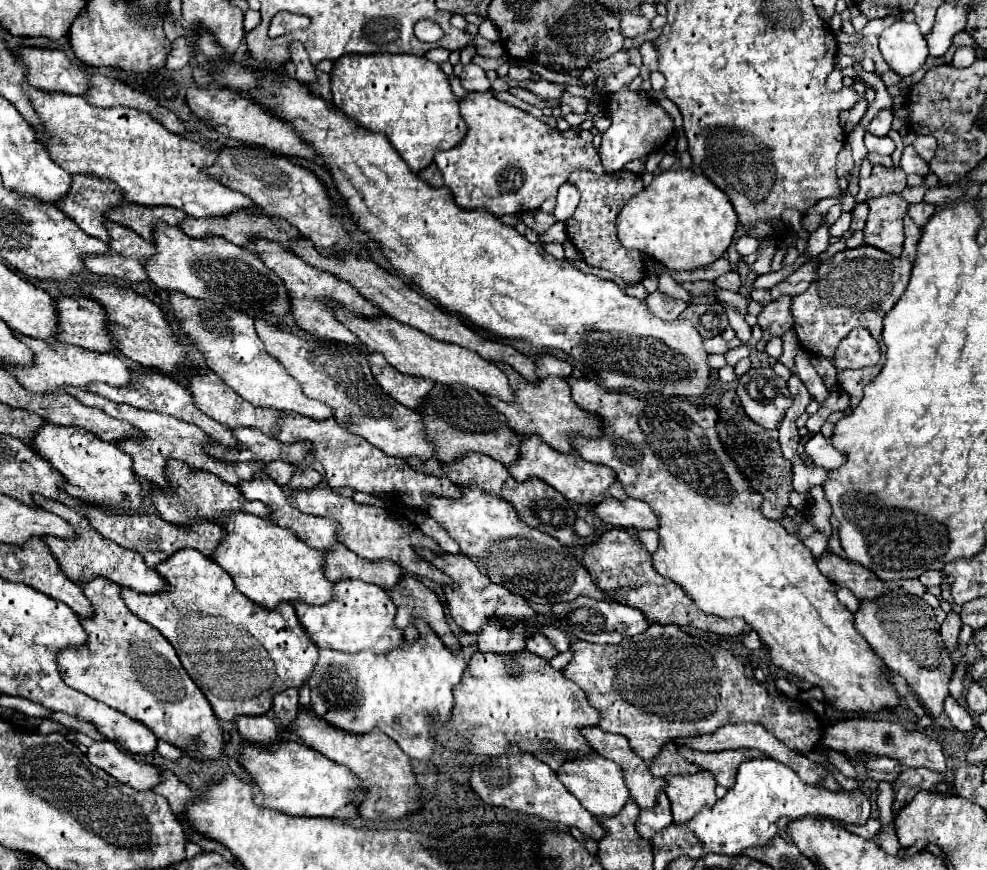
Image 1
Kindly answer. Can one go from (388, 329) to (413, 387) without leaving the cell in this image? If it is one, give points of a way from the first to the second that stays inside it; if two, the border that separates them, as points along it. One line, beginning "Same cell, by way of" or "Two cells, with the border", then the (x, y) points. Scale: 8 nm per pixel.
Two cells, with the border (370, 352), (374, 351), (382, 354), (393, 366), (393, 369), (398, 370), (402, 374), (416, 378), (425, 378), (435, 383)

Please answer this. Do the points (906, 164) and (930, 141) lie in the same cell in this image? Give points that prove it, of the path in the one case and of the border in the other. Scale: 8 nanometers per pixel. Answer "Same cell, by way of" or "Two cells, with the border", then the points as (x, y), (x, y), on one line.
Two cells, with the border (912, 145), (916, 149), (916, 152), (924, 159), (924, 162), (929, 163)

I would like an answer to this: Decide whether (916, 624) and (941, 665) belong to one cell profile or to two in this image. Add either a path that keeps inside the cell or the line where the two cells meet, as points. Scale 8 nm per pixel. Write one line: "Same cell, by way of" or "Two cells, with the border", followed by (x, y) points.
Same cell, by way of (916, 634)

